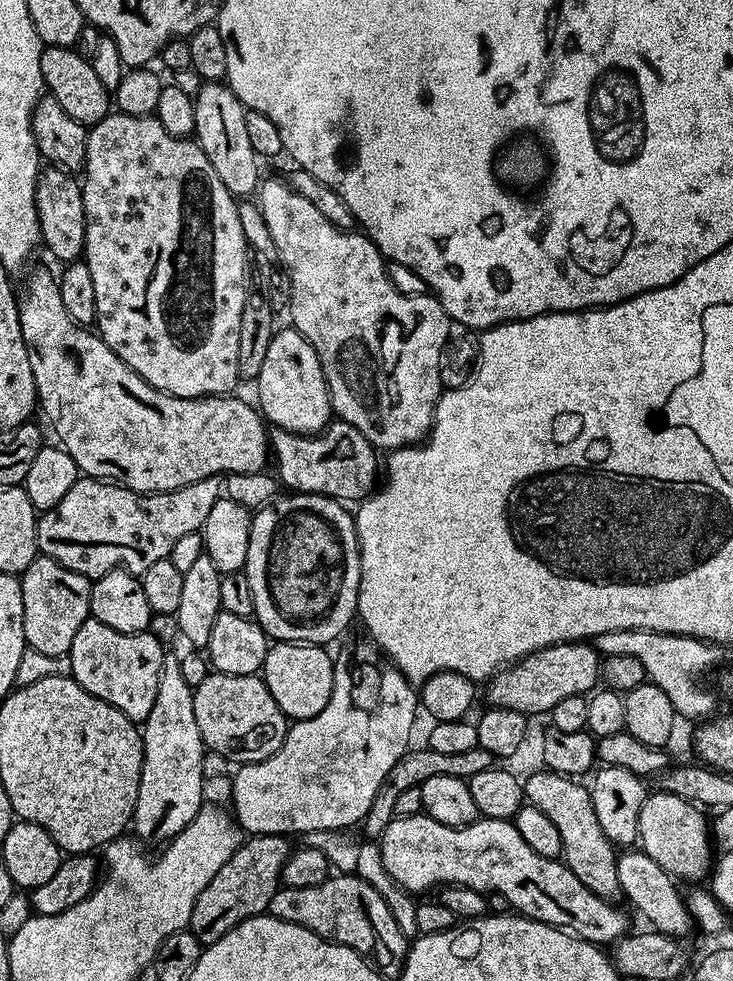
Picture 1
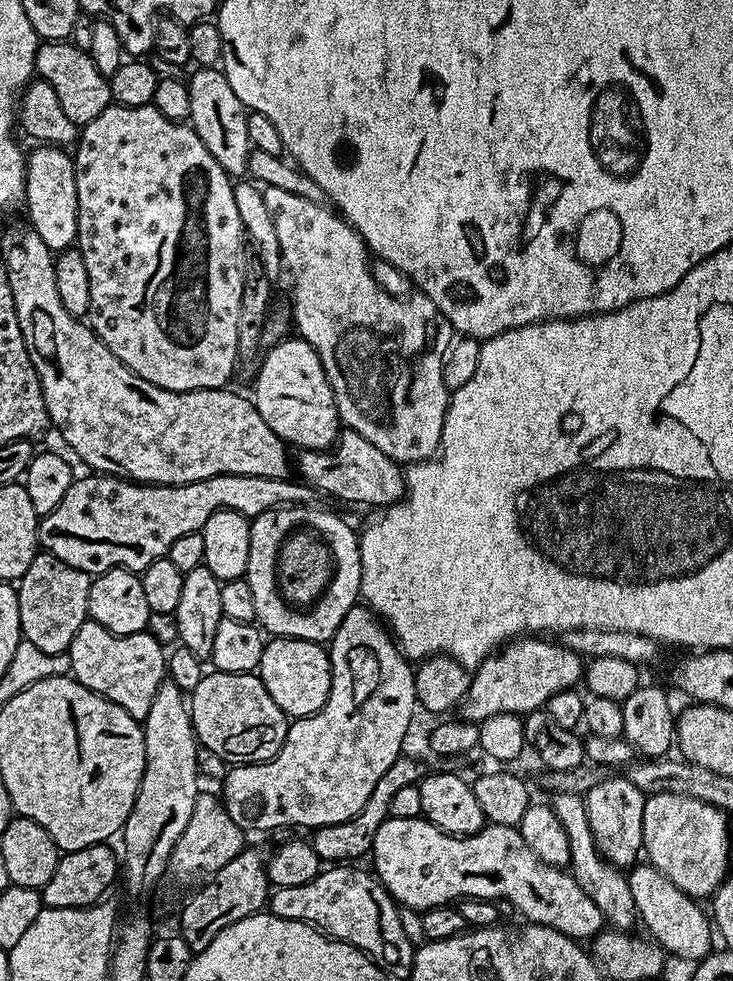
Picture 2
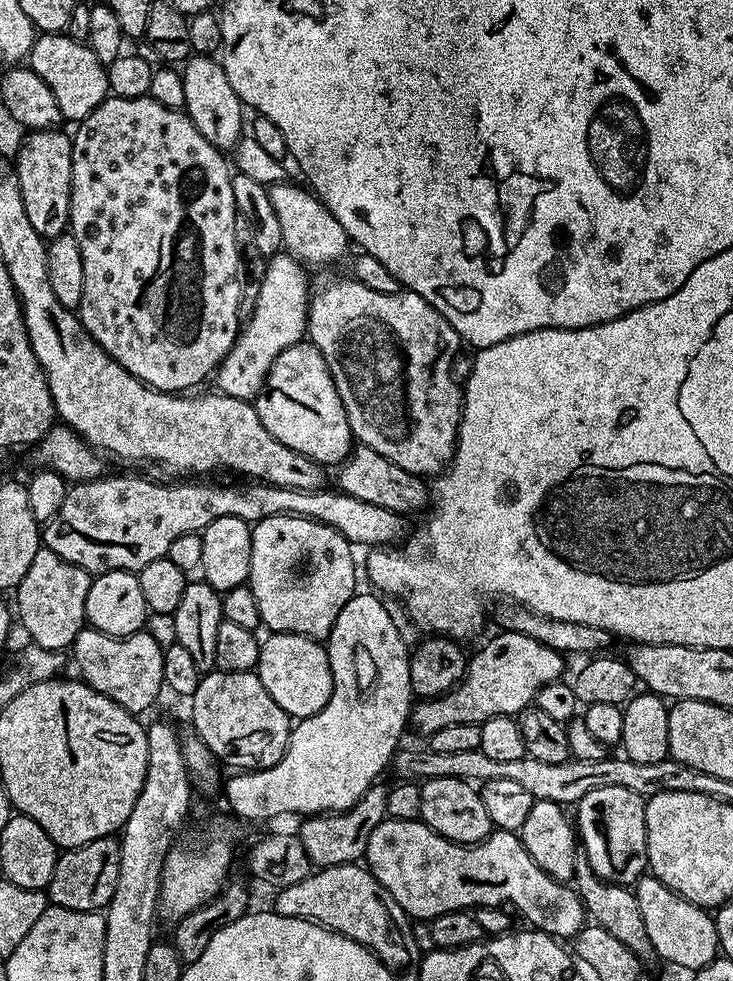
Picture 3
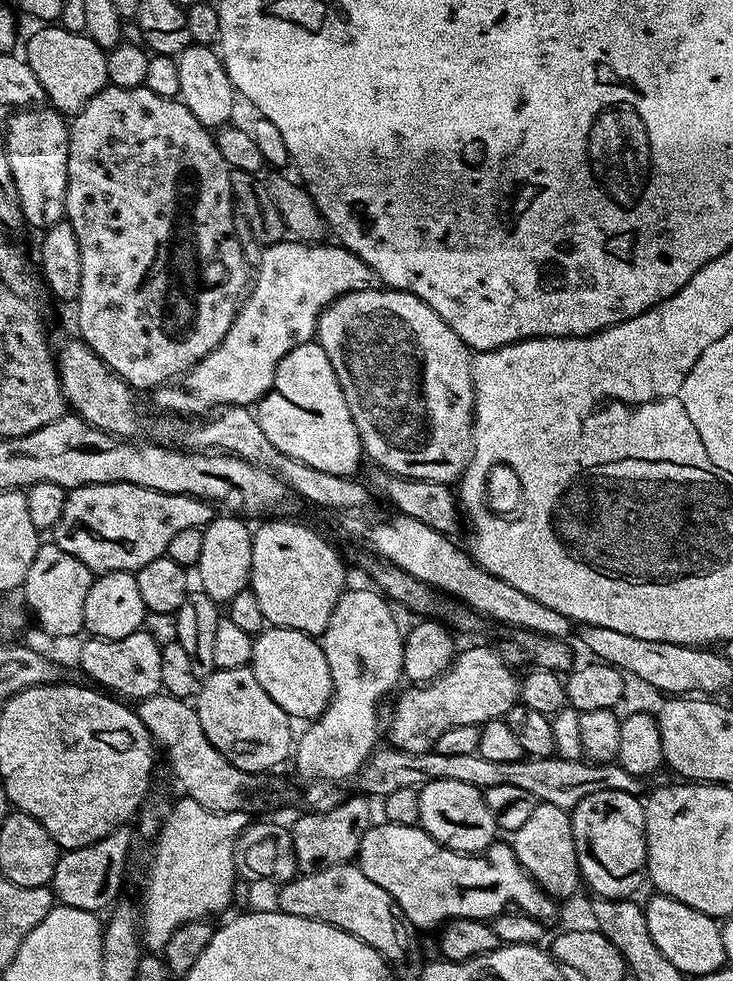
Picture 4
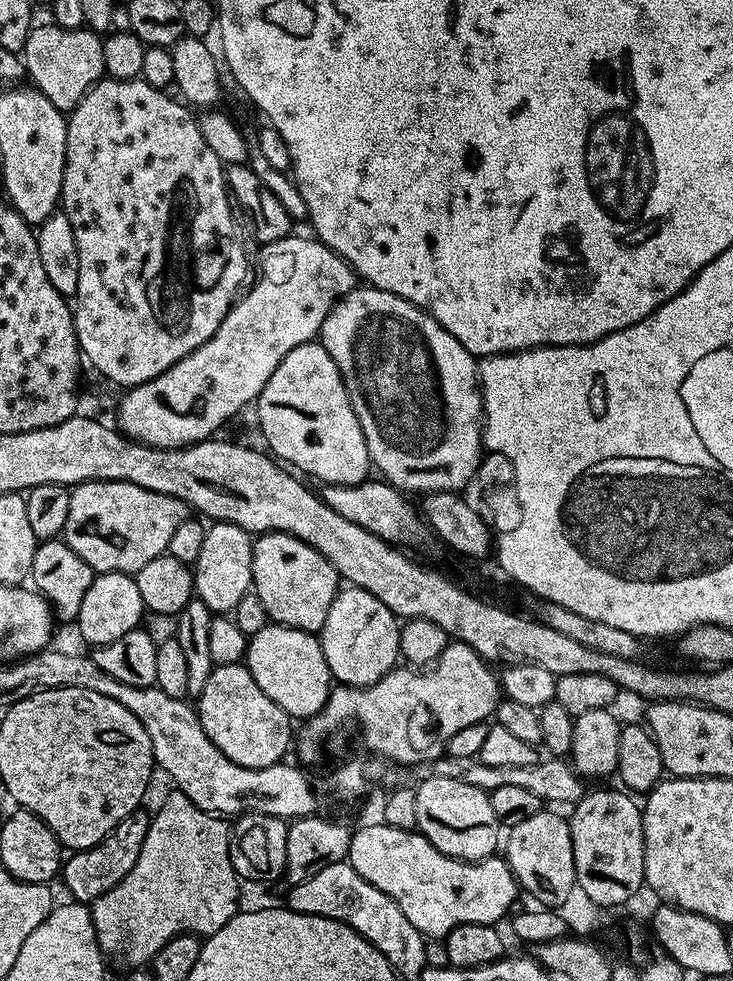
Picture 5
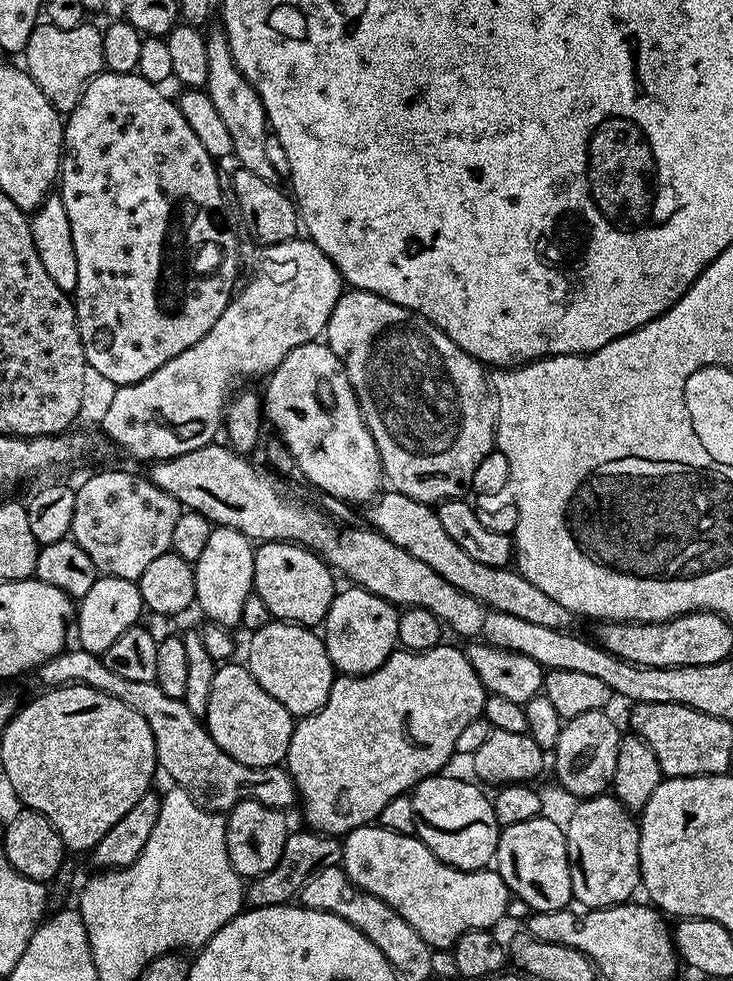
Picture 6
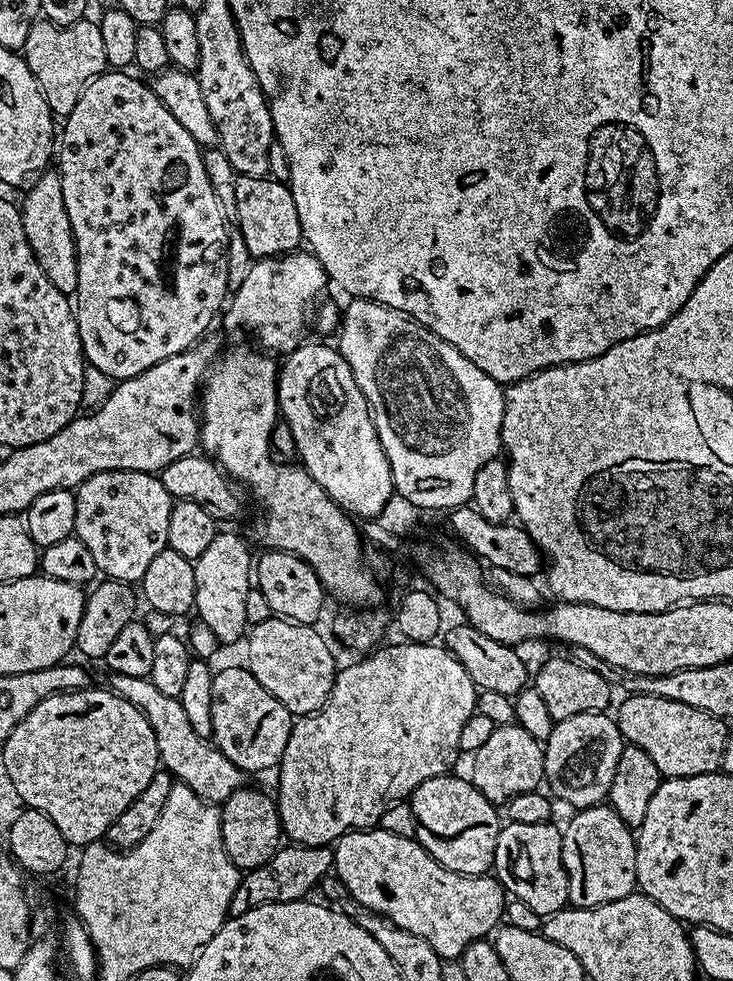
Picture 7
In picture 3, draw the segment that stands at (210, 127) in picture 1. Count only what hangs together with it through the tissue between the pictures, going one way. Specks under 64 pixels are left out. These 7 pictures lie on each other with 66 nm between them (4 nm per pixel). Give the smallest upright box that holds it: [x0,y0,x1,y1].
[182,54,246,149]

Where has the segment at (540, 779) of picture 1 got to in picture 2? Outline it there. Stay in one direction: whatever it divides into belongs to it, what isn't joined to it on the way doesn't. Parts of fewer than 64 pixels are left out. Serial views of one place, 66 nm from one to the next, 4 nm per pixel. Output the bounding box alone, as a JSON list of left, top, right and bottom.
[550,792,638,929]

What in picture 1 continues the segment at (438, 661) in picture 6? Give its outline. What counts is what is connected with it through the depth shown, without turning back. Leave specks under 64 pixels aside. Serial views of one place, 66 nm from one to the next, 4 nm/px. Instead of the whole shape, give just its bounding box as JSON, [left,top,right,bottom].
[486,643,602,714]

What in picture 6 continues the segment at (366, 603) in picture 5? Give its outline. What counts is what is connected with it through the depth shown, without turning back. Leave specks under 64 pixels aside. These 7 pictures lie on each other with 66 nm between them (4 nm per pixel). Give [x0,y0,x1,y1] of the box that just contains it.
[322,586,399,676]

